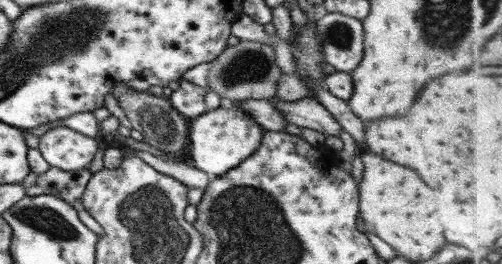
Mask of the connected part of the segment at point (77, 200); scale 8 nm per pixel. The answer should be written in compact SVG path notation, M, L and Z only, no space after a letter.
M49 166L48 170L42 174L34 174L29 171L20 184L24 187L25 196L48 194L54 198L64 199L64 202L76 210L80 222L93 234L100 237L102 228L90 217L81 204L81 197L91 173L88 168L66 171Z

